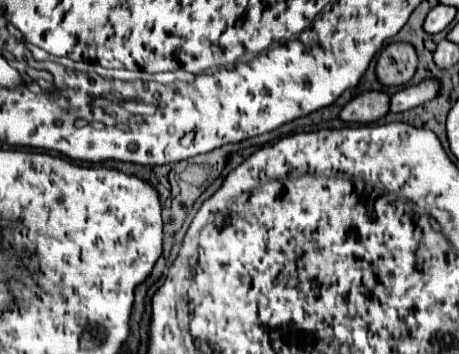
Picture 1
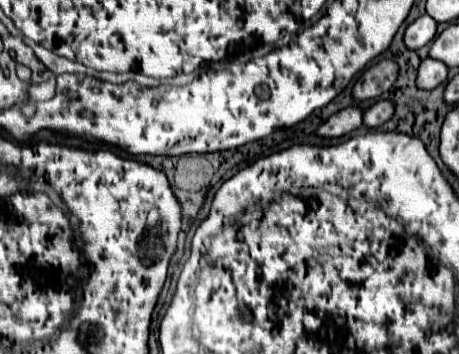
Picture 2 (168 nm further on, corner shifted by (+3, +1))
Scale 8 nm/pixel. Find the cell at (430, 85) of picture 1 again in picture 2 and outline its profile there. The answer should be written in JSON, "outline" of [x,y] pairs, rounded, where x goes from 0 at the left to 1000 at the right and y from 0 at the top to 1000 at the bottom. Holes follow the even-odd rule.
{"outline":[[[828,282],[793,316],[793,350],[806,362],[819,362],[819,356],[837,350],[854,322],[858,322],[858,288],[854,282]]]}

